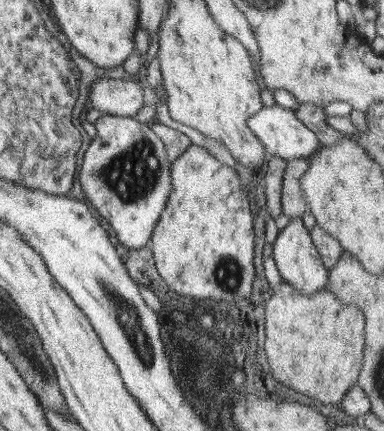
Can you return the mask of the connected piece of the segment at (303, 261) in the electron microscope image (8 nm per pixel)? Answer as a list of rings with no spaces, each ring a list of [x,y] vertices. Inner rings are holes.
[[[302,218],[291,219],[289,224],[278,232],[277,239],[273,246],[273,256],[282,280],[295,287],[303,294],[315,294],[321,288],[328,287],[330,282],[330,269],[323,264],[322,255],[319,254],[316,246],[311,242],[309,232],[303,226]]]

